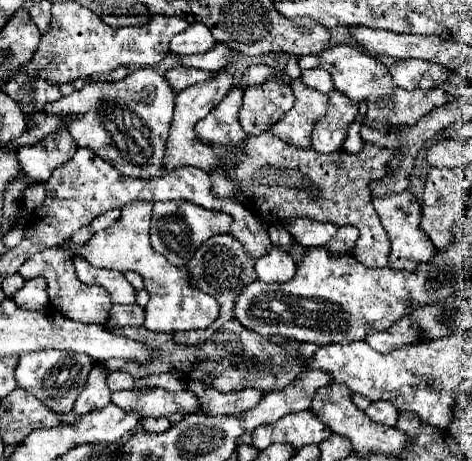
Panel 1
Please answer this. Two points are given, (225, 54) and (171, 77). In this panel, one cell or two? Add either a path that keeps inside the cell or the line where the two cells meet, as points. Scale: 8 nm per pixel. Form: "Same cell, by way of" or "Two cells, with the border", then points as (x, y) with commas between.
Two cells, with the border (178, 64), (185, 65), (188, 67), (195, 67), (196, 69), (217, 72)

